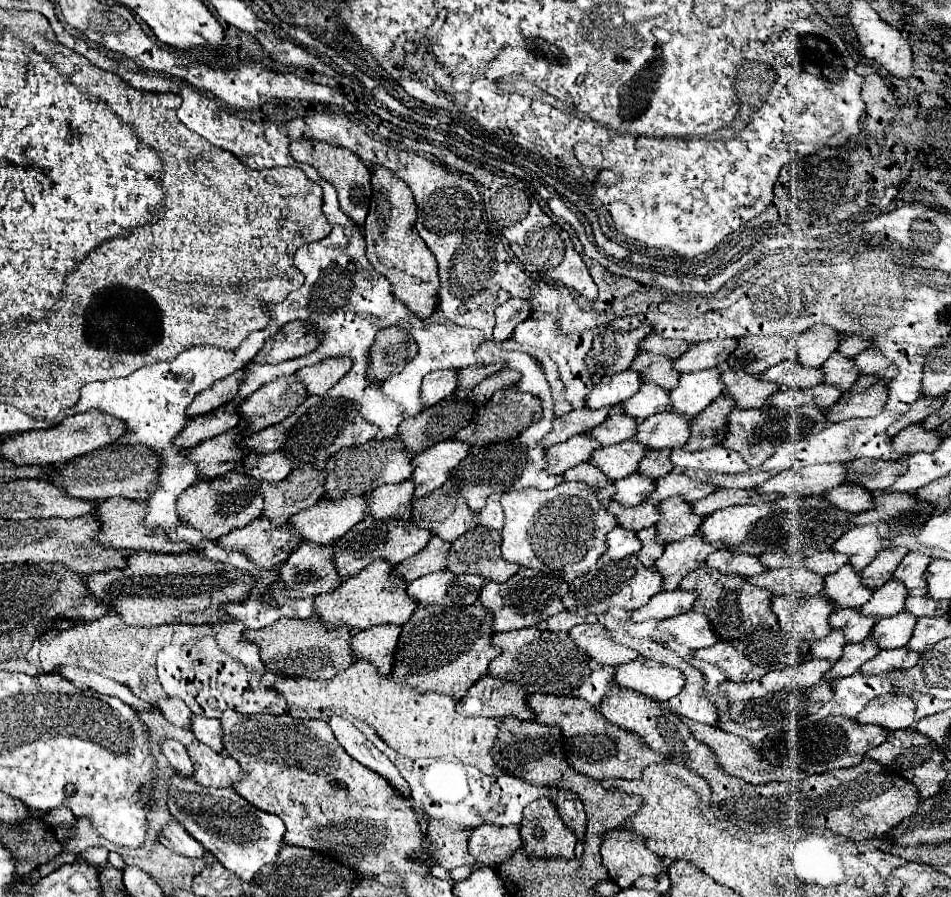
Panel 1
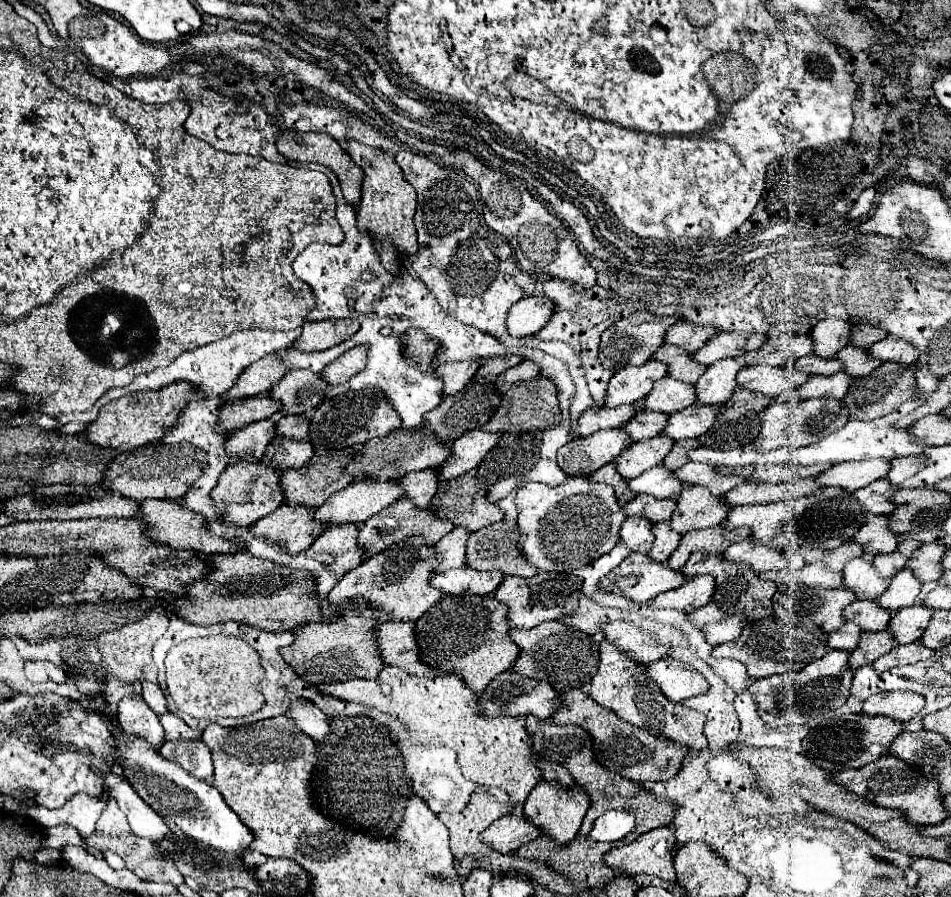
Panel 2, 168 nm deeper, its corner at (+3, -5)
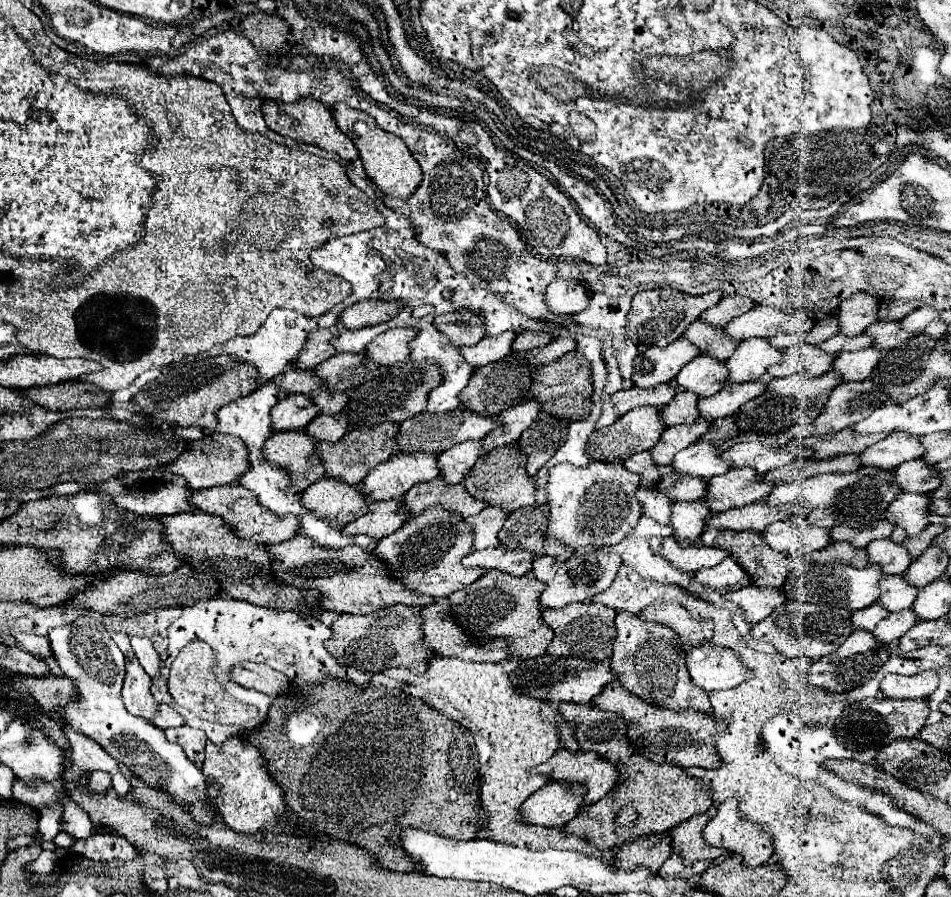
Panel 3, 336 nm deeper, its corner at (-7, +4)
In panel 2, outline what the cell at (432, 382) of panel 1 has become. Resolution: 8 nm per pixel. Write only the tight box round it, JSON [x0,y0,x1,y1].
[436,359,482,395]

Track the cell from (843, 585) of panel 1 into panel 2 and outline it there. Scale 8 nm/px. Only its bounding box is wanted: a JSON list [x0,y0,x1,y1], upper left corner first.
[844,557,890,599]

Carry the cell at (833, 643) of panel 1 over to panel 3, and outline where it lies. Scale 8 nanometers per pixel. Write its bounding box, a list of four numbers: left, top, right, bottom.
[852,604,886,630]

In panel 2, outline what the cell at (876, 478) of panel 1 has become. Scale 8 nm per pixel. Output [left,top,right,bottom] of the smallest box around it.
[888,457,920,487]

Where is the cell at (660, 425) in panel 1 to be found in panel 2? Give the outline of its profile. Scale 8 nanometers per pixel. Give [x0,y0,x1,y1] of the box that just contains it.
[664,403,720,441]

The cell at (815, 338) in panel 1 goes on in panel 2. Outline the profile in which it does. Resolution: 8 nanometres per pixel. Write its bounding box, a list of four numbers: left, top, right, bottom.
[810,319,852,357]

